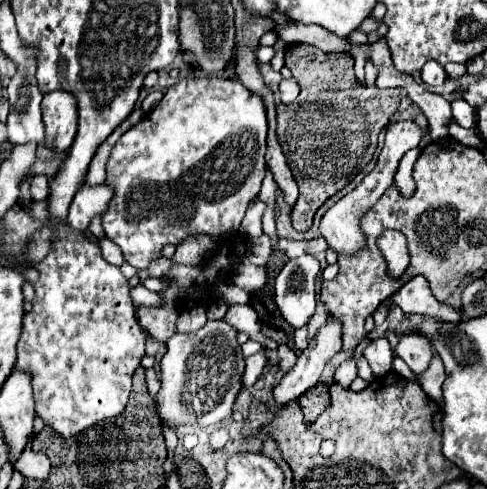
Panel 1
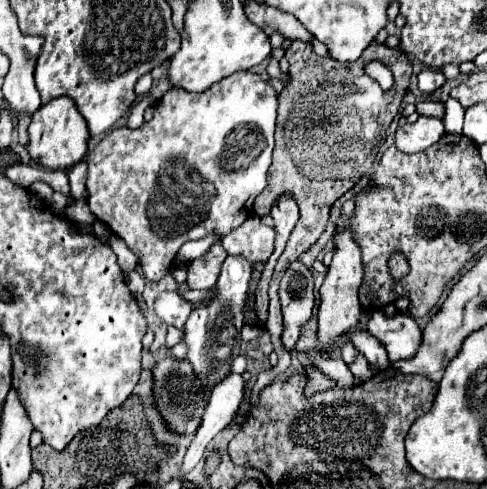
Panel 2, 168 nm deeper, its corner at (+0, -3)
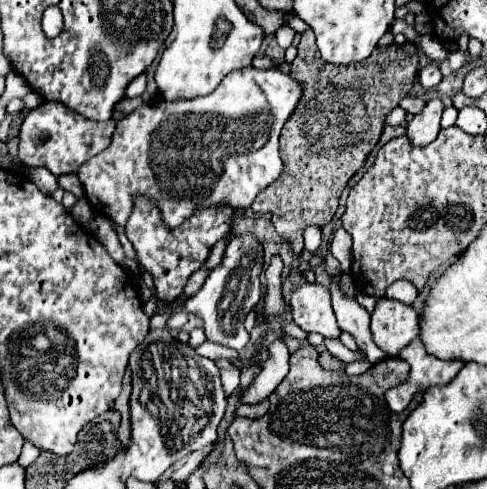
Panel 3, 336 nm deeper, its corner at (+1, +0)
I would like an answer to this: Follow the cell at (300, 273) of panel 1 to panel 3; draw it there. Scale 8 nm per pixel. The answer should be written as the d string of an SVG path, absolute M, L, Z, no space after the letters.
M275 339L269 345L269 359L263 363L261 373L255 377L251 387L243 395L243 403L259 403L283 381L289 371L289 349L283 339Z

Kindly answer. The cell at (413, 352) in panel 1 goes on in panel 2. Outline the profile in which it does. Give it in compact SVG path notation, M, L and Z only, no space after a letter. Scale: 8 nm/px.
M376 308L366 314L368 314L366 330L374 338L378 338L378 342L386 348L390 364L416 354L422 330L412 316L400 312L396 312L394 316L386 316L384 308Z

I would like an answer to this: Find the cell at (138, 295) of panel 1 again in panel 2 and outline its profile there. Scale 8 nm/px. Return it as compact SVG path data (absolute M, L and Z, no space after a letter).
M162 292L156 300L156 314L168 324L184 332L186 316L190 314L190 304L176 292Z

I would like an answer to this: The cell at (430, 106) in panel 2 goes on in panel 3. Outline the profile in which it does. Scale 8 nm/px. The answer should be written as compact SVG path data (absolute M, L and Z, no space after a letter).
M405 97L401 103L399 103L399 107L403 107L407 113L419 113L423 107L425 107L425 101L423 99L419 99L419 97Z

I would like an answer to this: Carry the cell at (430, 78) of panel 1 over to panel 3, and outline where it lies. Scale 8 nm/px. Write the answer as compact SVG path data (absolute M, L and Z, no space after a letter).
M427 65L427 67L423 67L421 69L421 73L419 73L419 81L421 81L421 85L425 87L425 89L431 89L431 87L435 87L439 81L441 81L441 71L439 71L439 67L437 65Z

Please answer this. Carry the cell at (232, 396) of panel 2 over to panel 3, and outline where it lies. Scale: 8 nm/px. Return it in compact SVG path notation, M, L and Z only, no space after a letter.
M231 369L231 371L221 371L221 383L225 389L225 395L229 397L237 385L239 385L239 369Z

